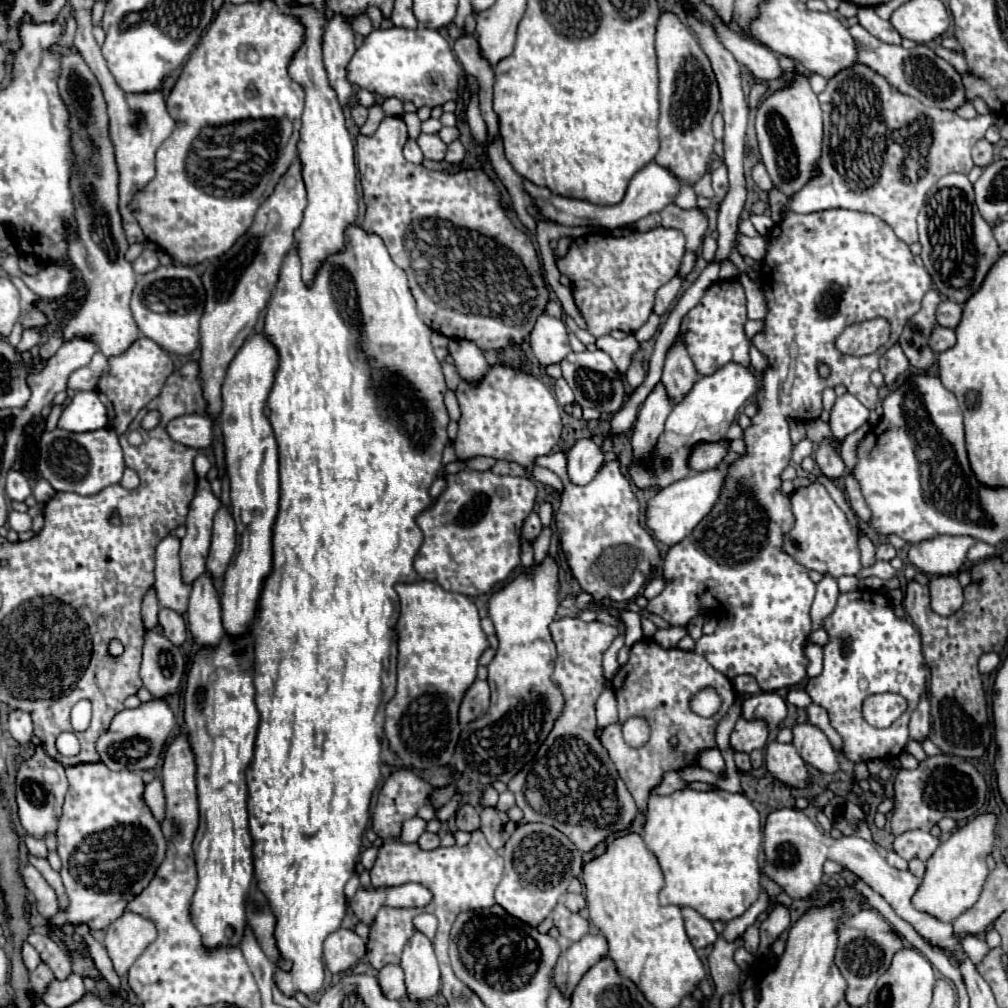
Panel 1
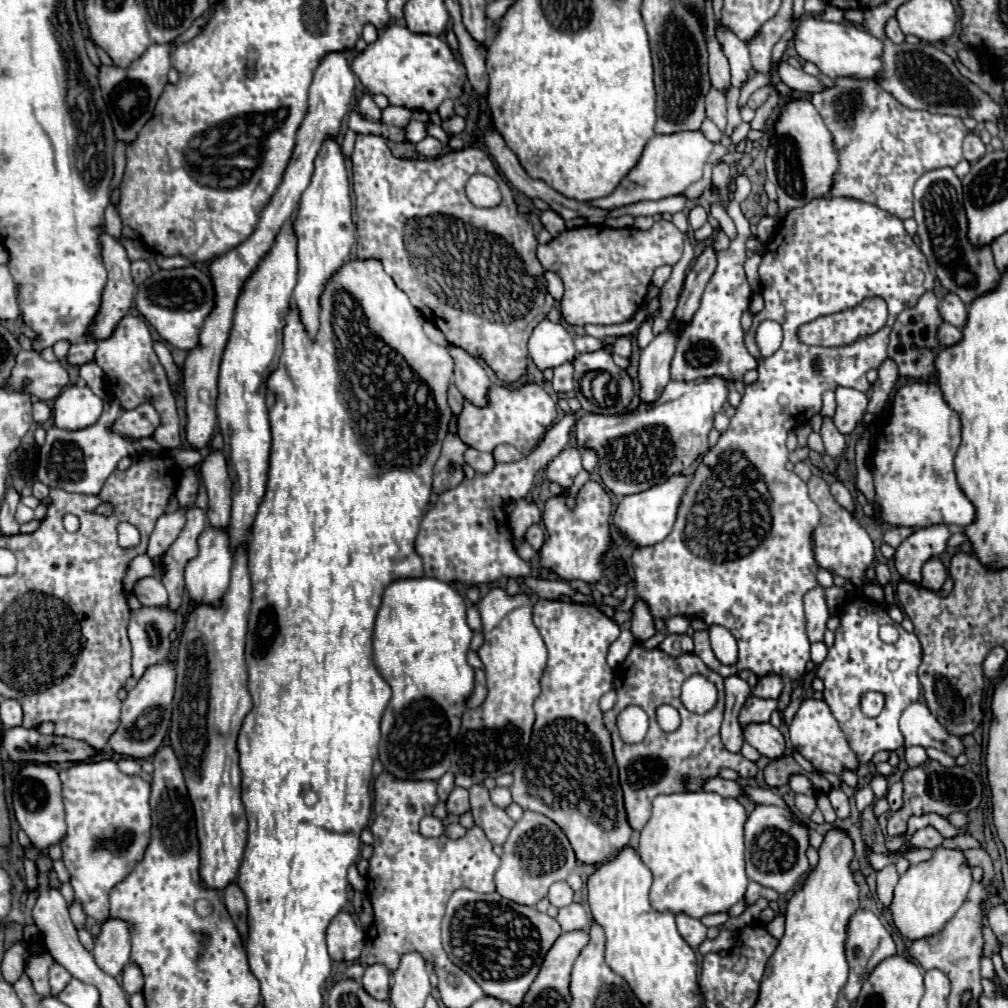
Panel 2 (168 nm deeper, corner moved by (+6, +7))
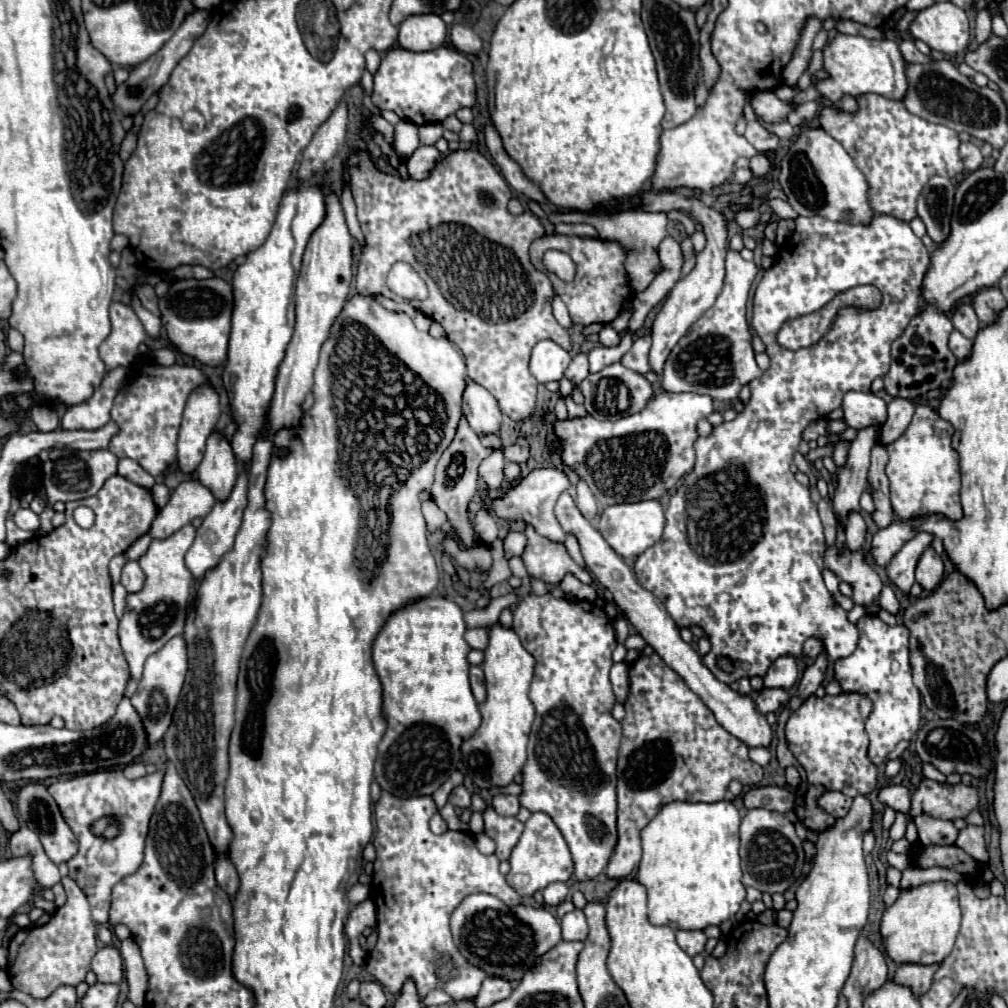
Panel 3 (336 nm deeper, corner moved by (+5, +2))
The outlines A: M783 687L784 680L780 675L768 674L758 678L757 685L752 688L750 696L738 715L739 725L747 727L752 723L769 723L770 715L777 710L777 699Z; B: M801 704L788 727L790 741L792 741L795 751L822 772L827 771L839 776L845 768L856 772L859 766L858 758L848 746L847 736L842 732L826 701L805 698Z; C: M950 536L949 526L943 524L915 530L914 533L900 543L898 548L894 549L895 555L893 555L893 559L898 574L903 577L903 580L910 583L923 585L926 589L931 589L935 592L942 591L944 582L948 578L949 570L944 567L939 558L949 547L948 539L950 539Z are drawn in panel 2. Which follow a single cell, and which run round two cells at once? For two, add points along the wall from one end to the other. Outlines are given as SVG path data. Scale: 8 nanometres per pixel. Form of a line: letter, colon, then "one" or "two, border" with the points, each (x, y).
A: two, border (751, 694), (759, 698), (773, 698), (776, 700)
B: one
C: two, border (938, 558), (930, 558), (921, 567), (919, 583)

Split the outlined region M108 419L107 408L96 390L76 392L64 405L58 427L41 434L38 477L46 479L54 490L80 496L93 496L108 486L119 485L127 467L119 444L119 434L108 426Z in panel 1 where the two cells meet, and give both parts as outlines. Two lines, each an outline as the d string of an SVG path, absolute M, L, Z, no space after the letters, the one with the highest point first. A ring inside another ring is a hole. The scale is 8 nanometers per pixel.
M96 390L79 391L64 405L57 426L67 432L92 432L107 427L108 419Z
M107 426L92 432L75 433L57 427L41 435L38 477L46 479L54 490L93 496L108 486L119 485L127 467L119 444L119 434L114 428Z

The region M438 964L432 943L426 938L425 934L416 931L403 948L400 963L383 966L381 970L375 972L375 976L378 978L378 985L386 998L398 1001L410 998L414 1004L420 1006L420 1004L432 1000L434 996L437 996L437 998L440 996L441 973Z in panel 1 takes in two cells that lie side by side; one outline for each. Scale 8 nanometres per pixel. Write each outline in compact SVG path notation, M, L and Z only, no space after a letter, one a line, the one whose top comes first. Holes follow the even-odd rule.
M416 931L412 935L409 942L403 948L403 954L399 966L402 967L404 974L404 984L406 985L406 1000L410 998L414 1004L424 1004L428 1000L432 1000L434 996L440 996L441 993L441 976L438 967L437 956L434 953L432 943L425 934Z
M388 964L381 970L375 972L384 996L390 1000L402 1001L406 998L406 985L404 984L404 974L399 964Z

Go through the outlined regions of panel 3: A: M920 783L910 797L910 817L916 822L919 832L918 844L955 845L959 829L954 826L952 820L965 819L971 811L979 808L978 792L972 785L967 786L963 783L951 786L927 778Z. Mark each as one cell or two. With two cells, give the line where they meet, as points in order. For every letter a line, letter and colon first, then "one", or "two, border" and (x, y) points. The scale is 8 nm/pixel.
A: two, border (912, 817), (925, 813), (951, 820)

